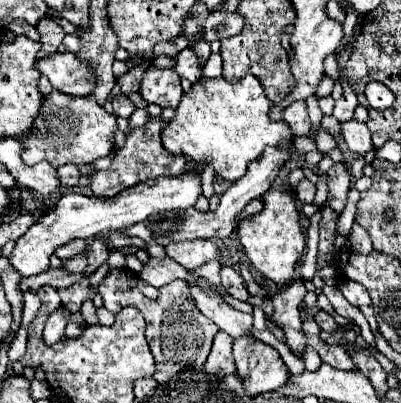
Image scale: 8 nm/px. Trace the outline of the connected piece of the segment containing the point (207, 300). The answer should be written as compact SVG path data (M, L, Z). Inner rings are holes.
M189 284L191 300L197 304L197 308L213 320L223 332L227 332L231 338L239 338L243 334L249 334L249 328L253 326L253 316L237 312L229 304L221 300L221 296L209 288L201 288L197 284Z

